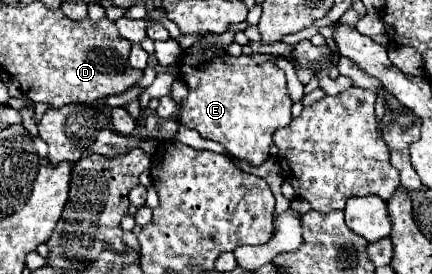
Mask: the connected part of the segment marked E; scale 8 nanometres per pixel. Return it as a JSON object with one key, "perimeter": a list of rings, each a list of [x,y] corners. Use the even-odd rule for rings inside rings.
{"perimeter":[[[194,44],[190,54],[184,54],[180,58],[180,78],[188,82],[190,94],[180,106],[180,122],[186,124],[188,128],[196,130],[202,138],[214,140],[226,148],[228,154],[232,154],[238,160],[248,162],[250,166],[260,166],[270,158],[270,144],[272,144],[272,134],[278,128],[284,128],[290,124],[290,108],[292,100],[286,92],[286,76],[284,72],[274,64],[256,64],[252,58],[242,56],[242,58],[232,58],[228,52],[216,46],[204,46],[204,44]]]}

